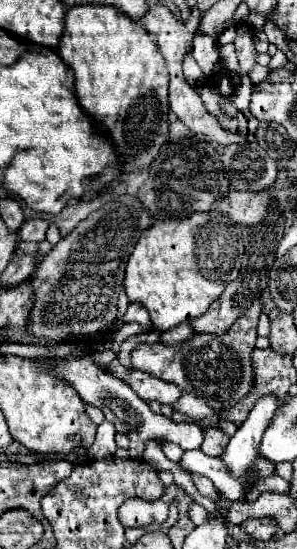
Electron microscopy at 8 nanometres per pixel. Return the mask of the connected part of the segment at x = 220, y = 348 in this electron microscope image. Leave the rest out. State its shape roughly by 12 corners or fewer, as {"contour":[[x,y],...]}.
{"contour":[[261,301],[223,335],[139,343],[131,369],[227,409],[253,383]]}

